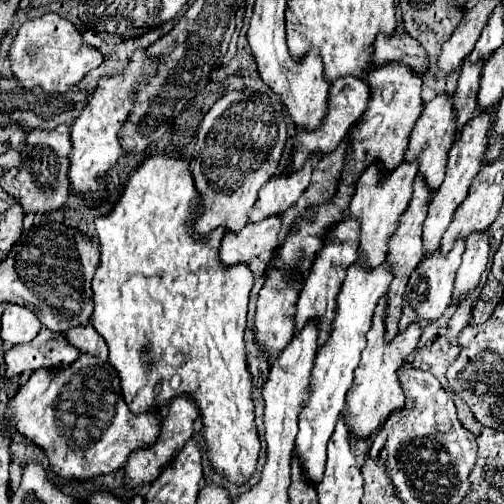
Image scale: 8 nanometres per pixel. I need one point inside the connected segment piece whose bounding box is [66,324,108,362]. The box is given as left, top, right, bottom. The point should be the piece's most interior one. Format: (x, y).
(87, 340)

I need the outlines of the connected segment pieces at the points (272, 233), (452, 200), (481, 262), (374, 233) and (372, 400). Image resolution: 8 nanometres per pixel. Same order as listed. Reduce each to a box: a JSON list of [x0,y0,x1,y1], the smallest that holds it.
[[220,216,280,268],[422,108,496,256],[452,232,488,304],[348,162,416,268],[342,296,422,438]]

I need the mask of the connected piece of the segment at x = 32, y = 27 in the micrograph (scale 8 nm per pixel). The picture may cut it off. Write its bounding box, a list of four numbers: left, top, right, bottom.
[10,14,104,92]

